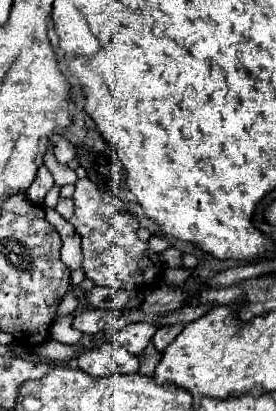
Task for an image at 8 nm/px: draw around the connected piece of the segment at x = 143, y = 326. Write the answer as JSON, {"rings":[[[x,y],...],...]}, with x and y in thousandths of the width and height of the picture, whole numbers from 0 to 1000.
{"rings":[[[540,783],[467,788],[467,793],[453,793],[453,798],[431,808],[424,832],[431,832],[467,861],[504,866],[504,861],[533,847],[533,837],[547,832],[562,803],[569,803],[569,793],[562,793],[562,788],[540,788]]]}

